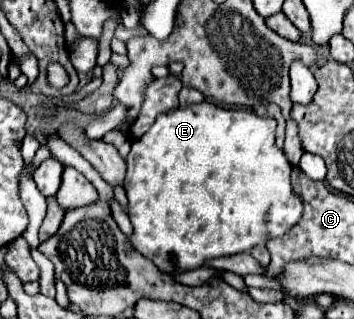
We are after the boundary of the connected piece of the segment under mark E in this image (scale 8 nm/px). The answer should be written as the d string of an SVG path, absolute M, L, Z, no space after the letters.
M207 100L191 104L187 108L175 108L171 112L161 114L155 124L139 138L131 144L131 152L127 156L127 176L125 176L125 192L129 198L129 218L133 224L133 236L129 238L131 246L141 252L145 258L153 260L155 266L163 272L163 274L171 274L171 272L183 272L183 270L193 270L203 266L203 262L207 258L219 258L219 256L231 256L231 254L239 254L239 252L249 252L253 246L267 242L269 238L275 236L283 236L299 218L301 218L301 210L303 210L303 202L297 198L297 194L293 194L291 190L291 182L289 182L289 174L291 174L291 166L287 162L287 158L283 156L283 152L275 146L275 126L277 122L273 118L267 116L257 116L255 112L249 110L229 110L229 108L221 108L217 104L211 104Z

